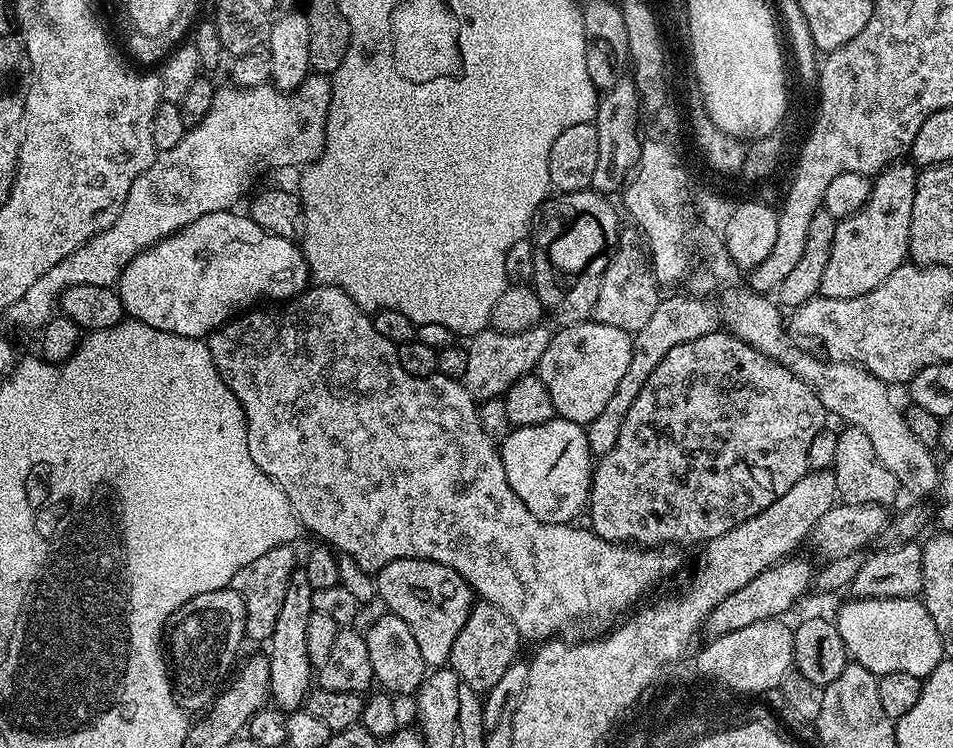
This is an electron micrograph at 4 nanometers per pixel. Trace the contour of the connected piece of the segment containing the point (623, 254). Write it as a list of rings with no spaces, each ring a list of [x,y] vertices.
[[[625,231],[622,239],[612,254],[612,260],[602,274],[602,286],[598,286],[598,302],[594,306],[592,316],[600,324],[618,326],[618,330],[626,330],[635,334],[650,322],[654,310],[658,310],[662,299],[661,285],[656,282],[652,272],[652,261],[646,241],[639,231]]]

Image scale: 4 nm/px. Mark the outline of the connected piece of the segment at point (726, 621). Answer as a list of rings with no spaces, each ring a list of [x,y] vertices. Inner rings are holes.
[[[785,558],[779,564],[771,564],[762,574],[750,578],[746,586],[741,586],[739,590],[734,590],[727,598],[722,598],[714,610],[710,610],[707,620],[704,621],[703,631],[709,632],[709,637],[715,638],[733,632],[743,630],[745,626],[751,626],[754,622],[763,620],[775,620],[783,617],[783,612],[788,612],[814,584],[814,568],[811,568],[804,560],[797,558]]]

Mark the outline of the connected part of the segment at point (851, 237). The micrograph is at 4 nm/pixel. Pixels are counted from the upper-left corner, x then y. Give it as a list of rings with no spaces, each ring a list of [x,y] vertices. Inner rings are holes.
[[[897,162],[875,177],[872,196],[852,216],[836,221],[830,262],[822,273],[819,295],[826,298],[862,298],[909,259],[910,222],[914,214],[917,165]]]

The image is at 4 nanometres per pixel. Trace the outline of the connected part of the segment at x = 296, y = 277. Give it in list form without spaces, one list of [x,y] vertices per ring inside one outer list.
[[[229,210],[202,214],[202,218],[153,244],[145,252],[139,252],[124,267],[118,281],[125,313],[146,326],[154,326],[154,330],[166,330],[170,334],[199,340],[211,336],[221,324],[233,319],[241,310],[251,309],[255,300],[283,302],[309,287],[310,273],[301,245],[295,239],[278,238],[278,234],[262,230],[251,216],[239,216],[238,213]]]

